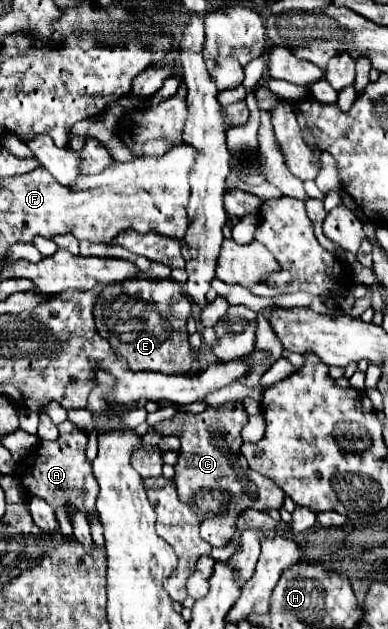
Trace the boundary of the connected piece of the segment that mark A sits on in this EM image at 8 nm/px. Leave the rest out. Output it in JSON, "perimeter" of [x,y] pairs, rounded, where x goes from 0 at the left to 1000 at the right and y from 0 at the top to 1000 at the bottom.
{"perimeter":[[[191,680],[175,690],[155,690],[155,696],[139,703],[108,703],[108,709],[98,712],[98,728],[82,731],[77,747],[62,760],[67,779],[113,792],[129,804],[165,804],[180,814],[206,811],[222,820],[247,817],[242,785],[253,785],[253,766],[237,754],[237,741],[232,741],[222,722],[216,722],[222,703],[227,703],[222,687],[211,687],[201,680]]]}

